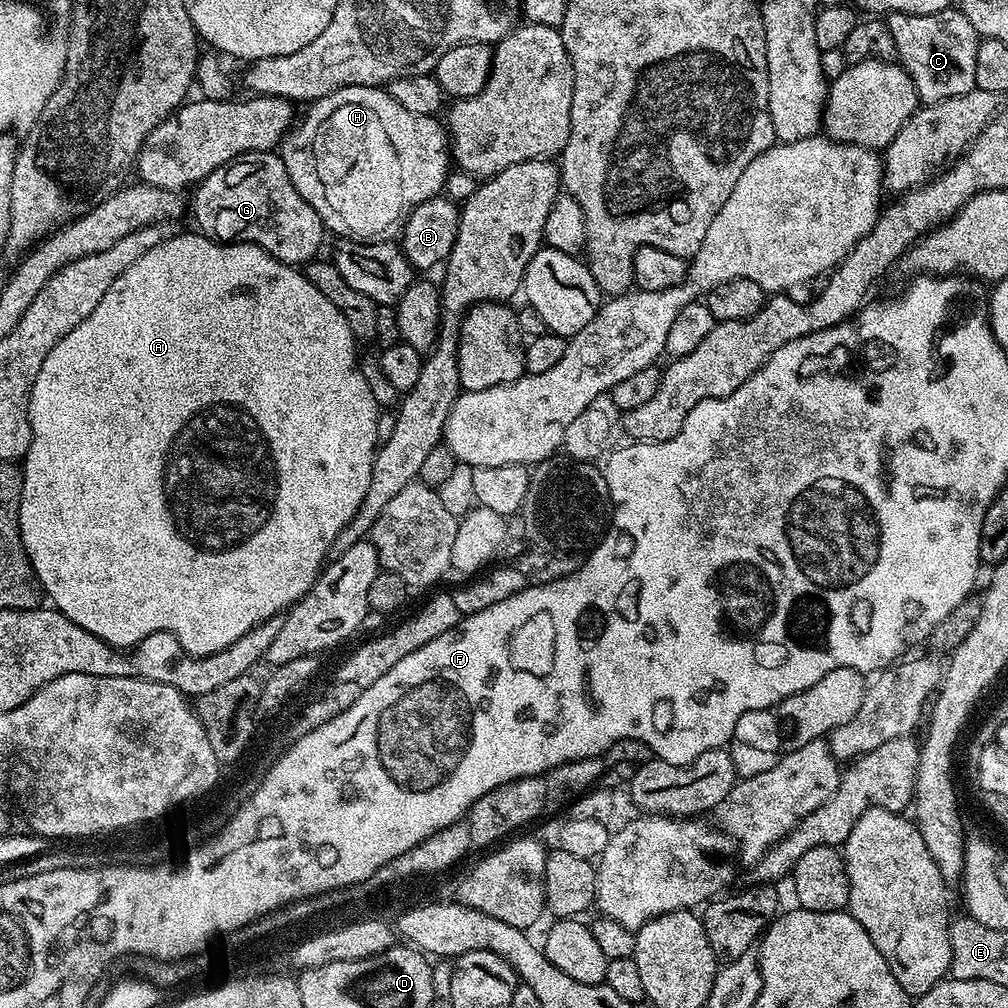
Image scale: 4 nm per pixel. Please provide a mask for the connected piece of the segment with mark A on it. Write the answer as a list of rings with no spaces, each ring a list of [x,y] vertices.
[[[203,234],[196,236],[172,236],[169,235],[154,250],[142,254],[130,270],[126,270],[106,290],[106,298],[94,306],[94,314],[86,318],[66,338],[62,338],[46,354],[46,362],[42,362],[42,370],[38,370],[38,378],[32,383],[32,397],[28,399],[28,417],[32,423],[32,441],[30,450],[22,461],[24,469],[24,489],[22,490],[22,502],[20,503],[20,533],[24,539],[24,549],[28,551],[28,557],[32,568],[36,571],[36,579],[40,581],[41,589],[46,593],[56,611],[60,612],[70,622],[82,626],[90,634],[102,638],[107,644],[113,644],[121,650],[131,650],[137,644],[155,632],[169,632],[178,638],[178,642],[184,647],[190,656],[209,656],[242,638],[254,626],[266,622],[272,616],[281,615],[292,607],[296,601],[312,589],[316,577],[325,567],[326,561],[332,552],[332,544],[342,534],[342,530],[358,514],[362,502],[366,498],[366,492],[370,490],[370,476],[372,464],[376,460],[378,441],[380,436],[381,409],[374,402],[374,394],[370,394],[370,386],[366,382],[361,365],[356,364],[356,347],[358,341],[352,335],[346,318],[342,318],[340,311],[336,309],[314,286],[309,282],[307,275],[299,267],[284,264],[276,260],[265,248],[259,248],[257,244],[245,244],[243,242],[221,242],[215,238],[209,238]]]

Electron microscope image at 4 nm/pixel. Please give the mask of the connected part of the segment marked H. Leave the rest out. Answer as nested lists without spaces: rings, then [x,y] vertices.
[[[350,86],[349,88],[339,88],[337,92],[332,92],[311,105],[308,117],[304,121],[297,123],[289,131],[288,135],[280,141],[278,145],[278,155],[286,166],[290,174],[290,182],[294,182],[294,190],[314,206],[314,210],[324,221],[325,229],[329,233],[337,232],[337,237],[345,240],[362,240],[365,242],[388,242],[401,235],[404,224],[408,220],[408,215],[412,213],[422,202],[426,202],[430,197],[437,195],[445,187],[445,181],[448,179],[450,167],[450,137],[443,123],[439,124],[436,116],[419,116],[410,114],[383,87],[377,86]]]

